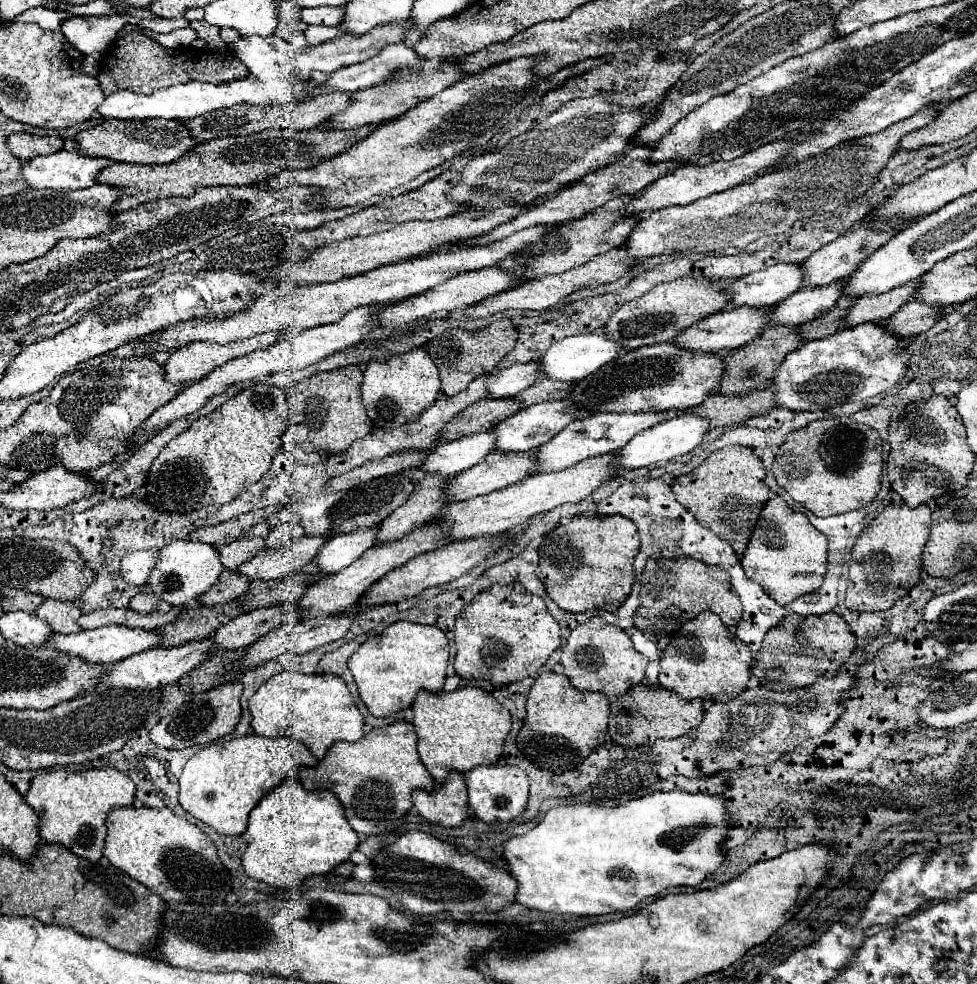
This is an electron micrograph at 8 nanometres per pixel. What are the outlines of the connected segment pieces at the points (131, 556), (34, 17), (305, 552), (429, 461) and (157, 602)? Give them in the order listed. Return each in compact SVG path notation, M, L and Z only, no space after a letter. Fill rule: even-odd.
M156 549L150 551L130 551L120 561L120 577L124 583L138 587L146 583L148 571L152 571L156 561Z
M32 7L24 13L20 13L14 21L24 21L24 23L36 23L46 31L60 31L62 23L70 17L68 11L54 11L46 7Z
M304 535L298 541L284 543L276 549L266 547L260 553L256 553L250 561L240 565L236 573L246 575L250 579L262 579L262 581L280 579L292 573L294 569L300 569L302 565L306 565L312 559L312 555L316 555L316 551L324 545L324 539L326 537Z
M492 431L470 435L470 437L460 437L456 441L448 441L444 445L438 445L432 449L432 453L422 461L418 467L422 473L430 475L456 475L458 471L464 471L484 455L494 451L494 435Z
M138 593L136 597L132 597L130 607L132 607L132 611L142 613L142 615L152 613L152 611L162 611L162 613L166 613L166 611L172 609L170 603L164 603L162 599L156 599L156 595L152 595L152 593Z

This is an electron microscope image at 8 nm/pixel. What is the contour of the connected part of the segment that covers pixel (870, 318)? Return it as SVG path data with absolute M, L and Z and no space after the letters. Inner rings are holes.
M906 283L904 287L896 287L896 291L886 291L884 295L864 295L850 305L844 327L856 327L862 323L884 323L894 311L898 311L904 303L910 301L916 283Z

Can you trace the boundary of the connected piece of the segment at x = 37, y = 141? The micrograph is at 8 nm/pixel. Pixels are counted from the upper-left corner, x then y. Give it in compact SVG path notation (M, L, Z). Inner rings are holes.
M12 133L8 139L8 149L12 151L14 157L28 161L38 155L54 153L64 147L62 137L38 137L38 135L28 135L28 133Z

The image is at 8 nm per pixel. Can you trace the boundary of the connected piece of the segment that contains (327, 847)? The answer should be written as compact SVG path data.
M286 779L260 799L250 813L246 829L248 849L242 857L246 873L276 888L291 890L310 875L326 875L344 863L358 847L358 833L344 817L344 809L332 791L306 791L298 781Z

